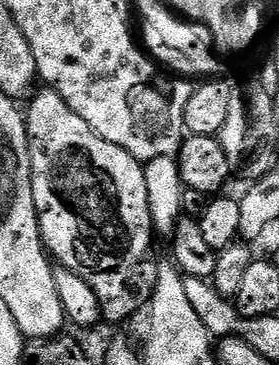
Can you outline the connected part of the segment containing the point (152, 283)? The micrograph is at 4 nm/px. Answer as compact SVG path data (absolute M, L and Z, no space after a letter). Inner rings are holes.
M47 87L41 90L27 102L28 109L26 105L32 190L34 207L40 214L40 238L49 258L56 265L74 271L74 275L90 283L90 291L98 295L100 316L105 322L126 321L147 306L156 286L158 257L152 254L154 232L147 199L145 166L122 147L106 143L106 139L98 136L90 123L82 119L82 115L74 115L74 111L70 111L68 104L54 90Z

